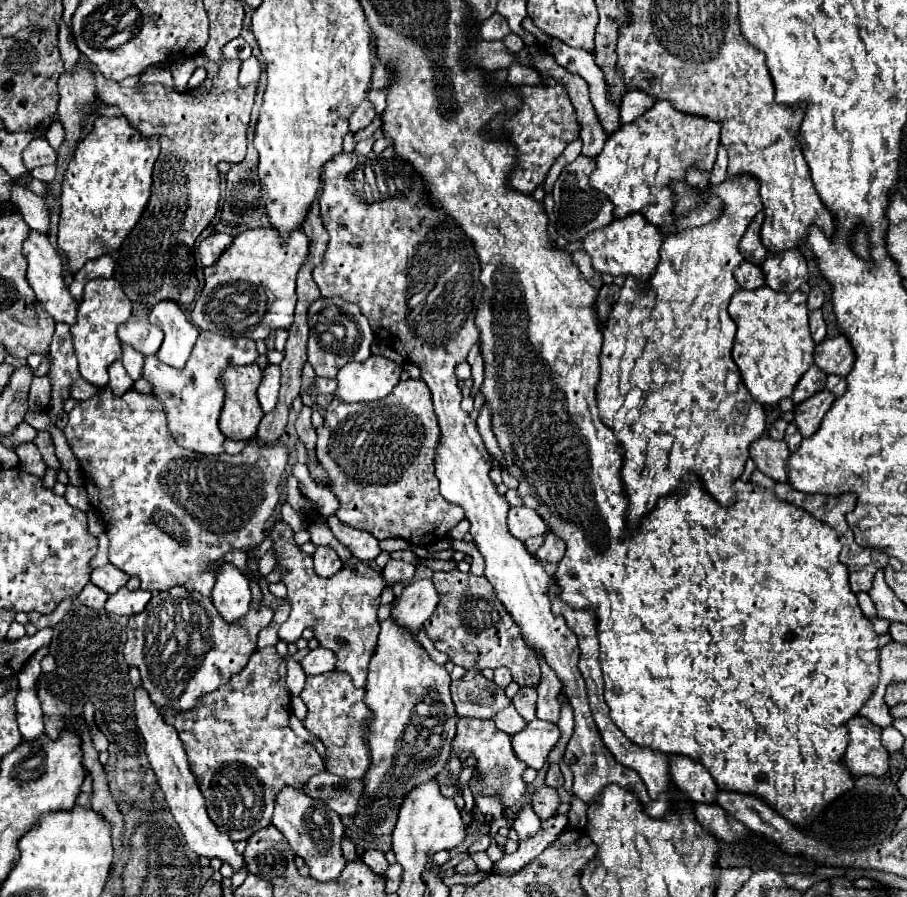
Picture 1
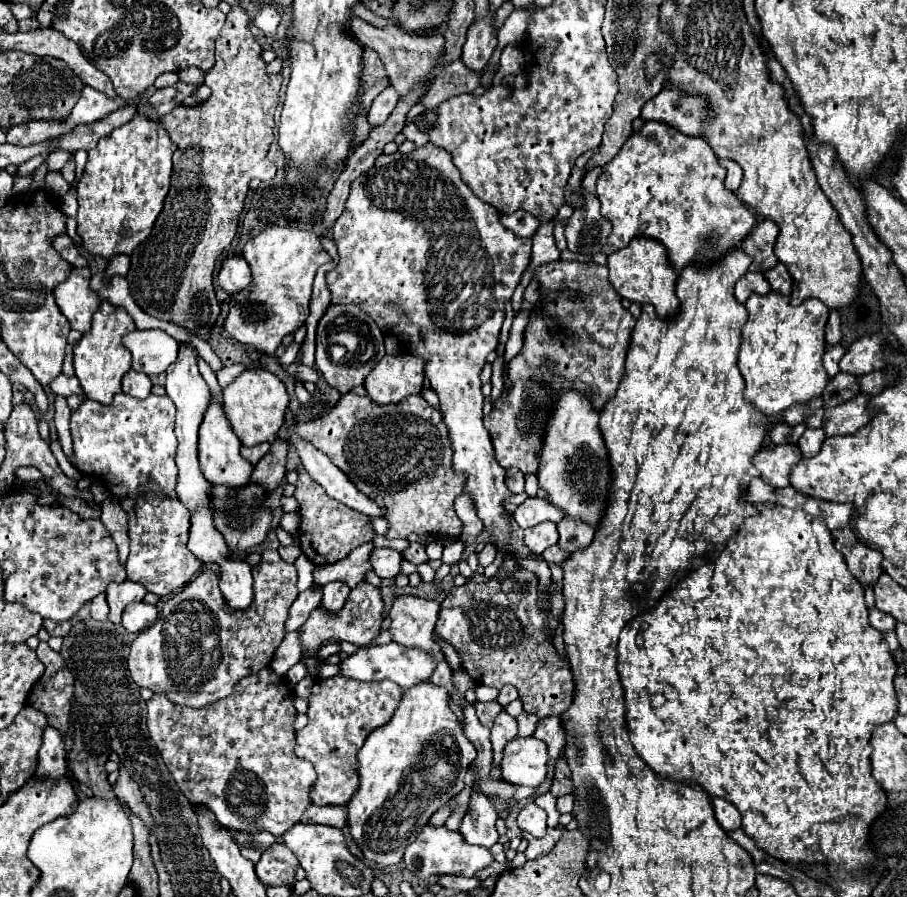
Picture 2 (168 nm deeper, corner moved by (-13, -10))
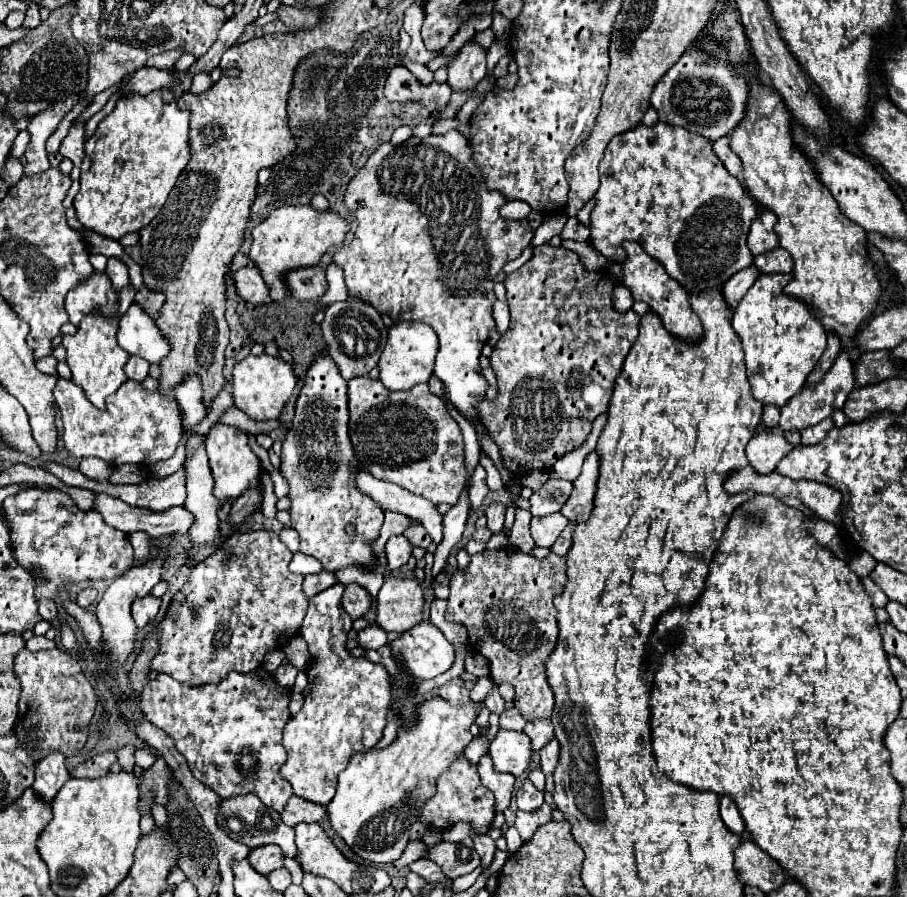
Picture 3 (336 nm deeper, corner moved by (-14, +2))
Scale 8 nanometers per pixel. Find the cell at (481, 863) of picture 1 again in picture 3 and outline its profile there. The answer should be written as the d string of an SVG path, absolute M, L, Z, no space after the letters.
M444 840L428 848L426 858L442 866L444 874L450 880L472 872L480 864L480 856L472 844L452 844Z

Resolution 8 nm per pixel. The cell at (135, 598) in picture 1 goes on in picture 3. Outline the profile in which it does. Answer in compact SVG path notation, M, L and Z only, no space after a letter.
M144 596L144 598L136 598L134 604L132 604L132 618L136 622L138 628L144 628L150 620L156 618L160 610L160 598L154 598L154 596Z

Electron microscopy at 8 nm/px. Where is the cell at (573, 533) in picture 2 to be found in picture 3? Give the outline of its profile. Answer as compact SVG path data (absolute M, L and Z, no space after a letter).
M592 452L586 456L582 474L574 480L574 492L560 510L570 522L580 524L590 518L596 496L596 478L598 478L598 456L596 452Z

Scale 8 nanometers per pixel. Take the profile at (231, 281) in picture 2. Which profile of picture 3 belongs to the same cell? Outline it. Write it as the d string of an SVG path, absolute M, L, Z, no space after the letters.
M248 264L240 270L234 272L234 284L236 284L236 290L238 294L252 302L252 304L262 304L262 302L270 302L268 298L268 290L266 290L266 284L262 284L262 276L258 272L256 266Z

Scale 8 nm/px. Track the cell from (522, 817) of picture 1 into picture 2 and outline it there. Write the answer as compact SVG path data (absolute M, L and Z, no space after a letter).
M529 802L521 808L519 816L517 816L519 828L533 834L533 836L543 836L547 830L547 814L545 810L541 810L535 802Z

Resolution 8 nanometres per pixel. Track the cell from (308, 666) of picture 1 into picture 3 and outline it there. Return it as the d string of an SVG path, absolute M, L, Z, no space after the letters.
M422 622L412 630L398 634L386 646L394 660L406 666L412 676L422 680L446 672L454 662L452 644L432 622Z

